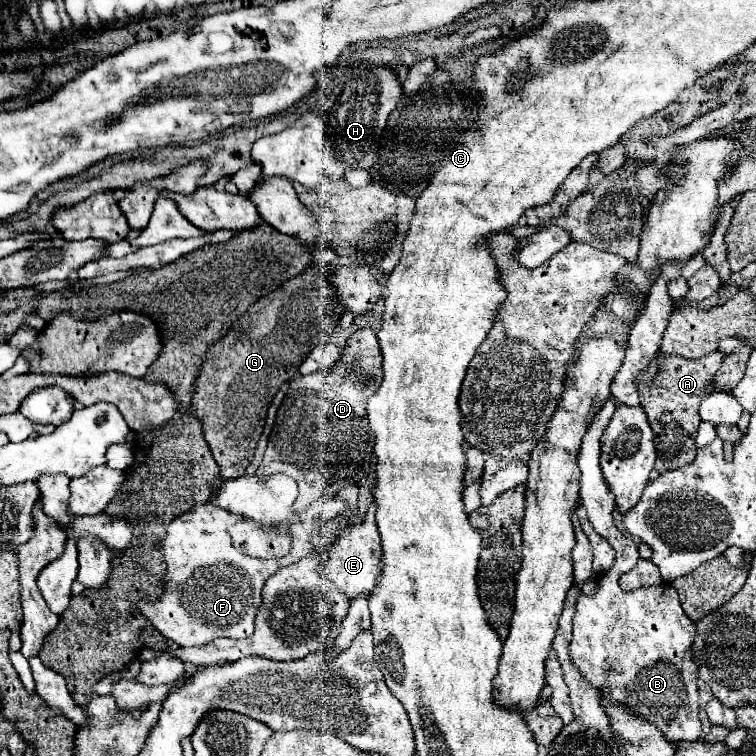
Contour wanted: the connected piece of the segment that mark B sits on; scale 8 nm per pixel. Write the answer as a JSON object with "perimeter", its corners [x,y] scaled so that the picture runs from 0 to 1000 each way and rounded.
{"perimeter":[[[802,529],[772,577],[765,614],[770,622],[767,664],[786,701],[815,728],[815,741],[804,757],[791,762],[788,783],[783,788],[767,786],[762,794],[757,817],[759,833],[751,852],[754,873],[767,886],[775,905],[791,915],[807,915],[817,931],[865,958],[884,981],[923,979],[929,971],[929,958],[923,952],[923,881],[915,873],[921,825],[905,812],[894,780],[881,770],[836,783],[820,778],[820,762],[833,755],[847,735],[844,720],[828,712],[812,693],[810,677],[815,675],[815,659],[799,638],[794,619],[794,577],[812,542],[815,534]]]}

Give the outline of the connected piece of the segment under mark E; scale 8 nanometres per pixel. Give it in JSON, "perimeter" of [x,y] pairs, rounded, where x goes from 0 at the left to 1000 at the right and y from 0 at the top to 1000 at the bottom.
{"perimeter":[[[497,667],[487,672],[484,688],[479,693],[466,696],[466,701],[439,722],[439,728],[434,730],[434,741],[426,749],[426,759],[439,772],[444,772],[460,788],[460,794],[468,794],[474,788],[489,791],[505,762],[505,722],[503,722],[497,688],[495,688],[495,675],[497,675]]]}

